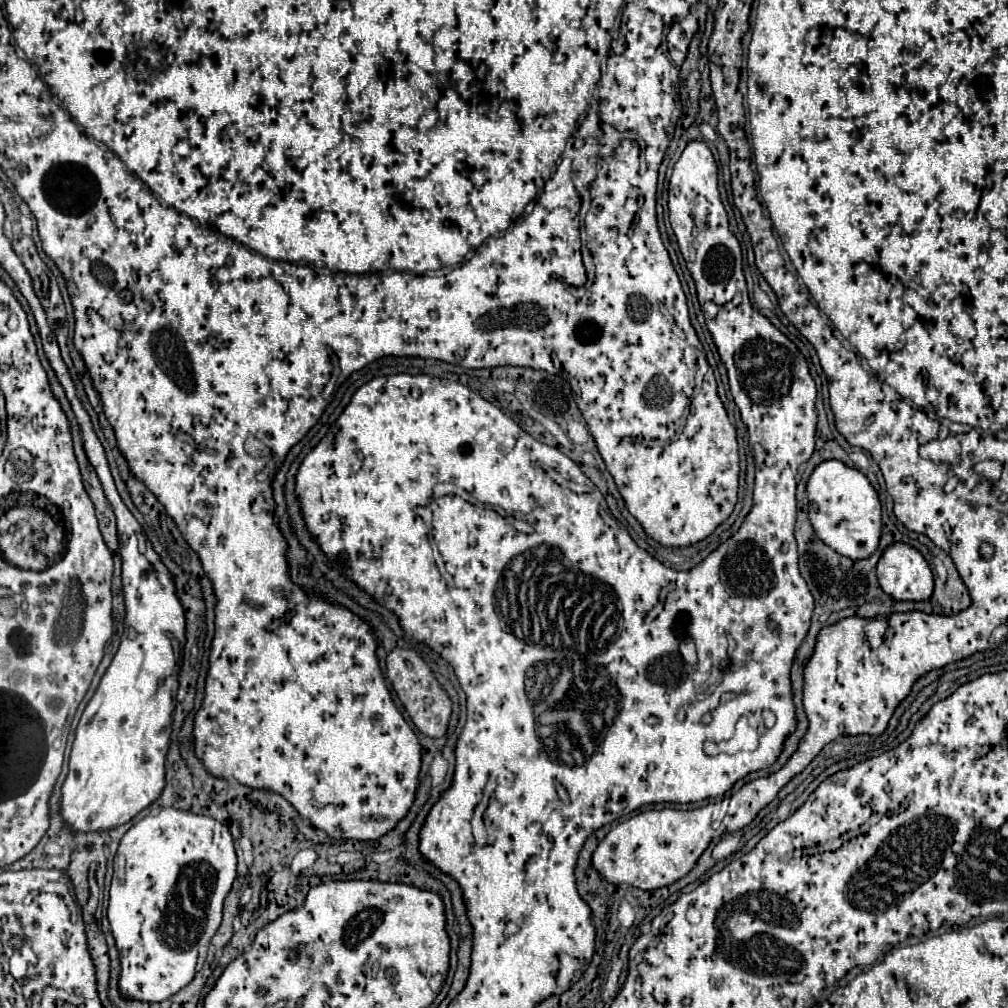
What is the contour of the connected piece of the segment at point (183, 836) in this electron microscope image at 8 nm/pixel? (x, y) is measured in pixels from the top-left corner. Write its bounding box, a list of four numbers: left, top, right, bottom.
[108,809,236,1001]

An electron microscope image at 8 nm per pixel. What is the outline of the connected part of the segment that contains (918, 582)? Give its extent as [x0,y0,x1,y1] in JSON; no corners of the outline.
[876,545,934,601]

